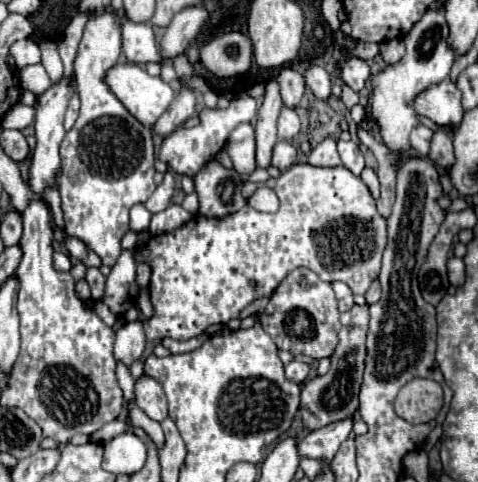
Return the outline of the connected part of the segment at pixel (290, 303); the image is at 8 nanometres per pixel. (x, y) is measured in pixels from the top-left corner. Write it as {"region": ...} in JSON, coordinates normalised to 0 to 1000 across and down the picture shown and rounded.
{"region":[[[617,558],[567,612],[567,624],[546,654],[546,674],[584,724],[609,728],[613,737],[646,737],[655,745],[692,741],[713,683],[705,620],[692,587],[672,583],[646,558]]]}

